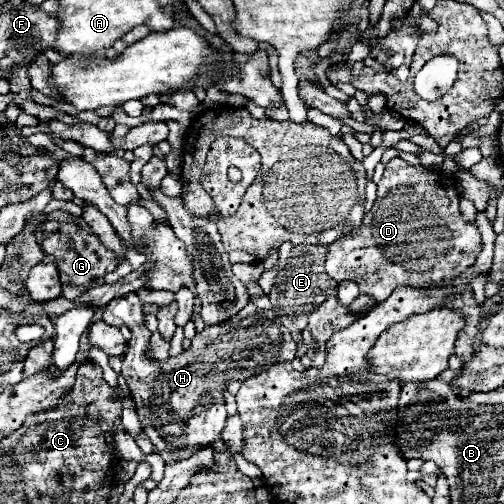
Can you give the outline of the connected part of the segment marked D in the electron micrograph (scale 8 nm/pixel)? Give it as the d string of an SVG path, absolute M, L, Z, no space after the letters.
M392 158L384 176L378 184L378 198L372 210L364 216L362 226L344 240L336 240L328 248L326 272L336 282L354 280L360 286L362 294L374 296L376 302L386 300L396 286L404 284L440 284L440 280L448 280L448 276L456 276L456 272L464 272L464 268L472 266L480 252L480 232L474 222L466 222L456 204L458 190L454 186L452 176L444 172L434 172L426 168L414 168L402 158Z

